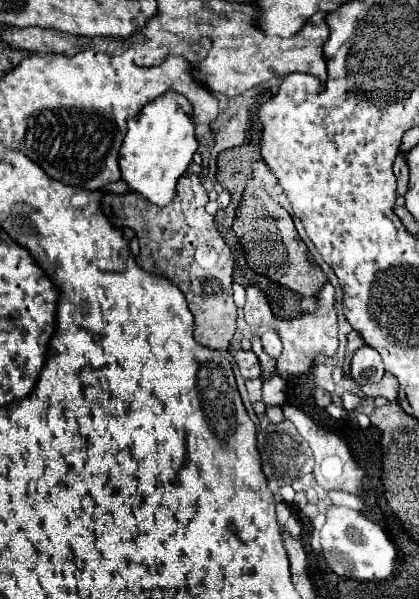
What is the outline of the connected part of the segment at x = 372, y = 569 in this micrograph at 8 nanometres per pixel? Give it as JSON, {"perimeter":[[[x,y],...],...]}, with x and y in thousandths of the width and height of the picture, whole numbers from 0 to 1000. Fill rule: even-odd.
{"perimeter":[[[783,846],[778,876],[764,886],[773,930],[788,950],[831,967],[854,970],[916,970],[940,957],[945,940],[945,913],[931,903],[926,890],[893,870],[874,866],[864,856],[831,846]]]}

